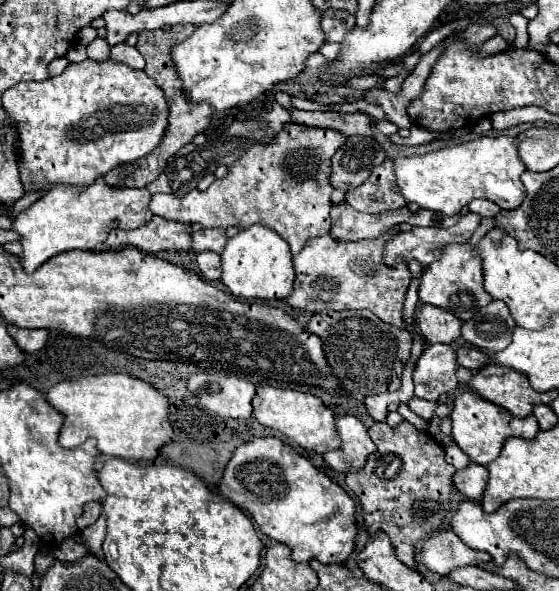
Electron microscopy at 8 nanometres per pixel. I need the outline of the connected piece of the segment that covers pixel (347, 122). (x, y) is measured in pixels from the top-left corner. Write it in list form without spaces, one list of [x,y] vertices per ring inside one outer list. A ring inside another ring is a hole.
[[[291,108],[289,116],[295,124],[305,124],[305,126],[315,126],[315,128],[333,128],[333,130],[339,130],[341,134],[345,134],[345,136],[353,136],[353,134],[373,136],[369,120],[361,112],[353,112],[353,114],[305,112],[305,110]]]

